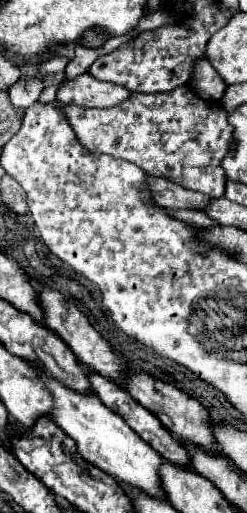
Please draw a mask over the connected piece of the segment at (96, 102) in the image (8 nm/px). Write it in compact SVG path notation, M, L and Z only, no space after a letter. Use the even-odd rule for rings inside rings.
M90 72L76 76L74 80L66 80L60 84L56 92L56 100L60 104L76 104L84 108L110 108L118 106L122 100L126 100L130 92L122 88L120 84L110 84L102 80L94 80Z

